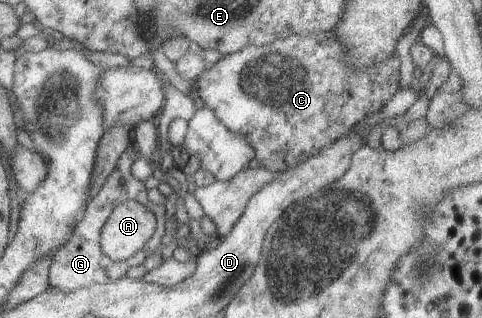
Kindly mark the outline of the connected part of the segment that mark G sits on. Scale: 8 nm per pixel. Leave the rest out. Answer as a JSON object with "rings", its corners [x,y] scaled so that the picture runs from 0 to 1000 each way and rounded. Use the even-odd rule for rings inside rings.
{"rings":[[[274,447],[259,465],[259,478],[243,500],[239,535],[234,535],[230,553],[218,566],[214,591],[205,594],[205,604],[193,616],[193,629],[180,645],[176,673],[170,676],[170,689],[156,714],[151,742],[147,742],[135,774],[129,774],[116,792],[116,805],[110,805],[110,824],[102,846],[102,896],[106,906],[147,918],[183,896],[230,893],[259,871],[268,843],[288,836],[288,830],[297,827],[305,802],[334,777],[334,755],[338,755],[338,742],[342,742],[349,695],[342,682],[342,645],[320,642],[311,632],[305,619],[307,597],[301,588],[301,569],[288,566],[274,550],[274,522],[280,503],[288,497],[284,484],[288,475],[282,475],[282,469],[284,462],[280,462]],[[263,632],[284,632],[309,654],[324,679],[326,711],[322,736],[305,755],[293,786],[280,792],[280,799],[263,818],[239,821],[214,799],[207,770],[207,736],[214,704],[222,698],[222,686],[232,660],[253,635]]]}

